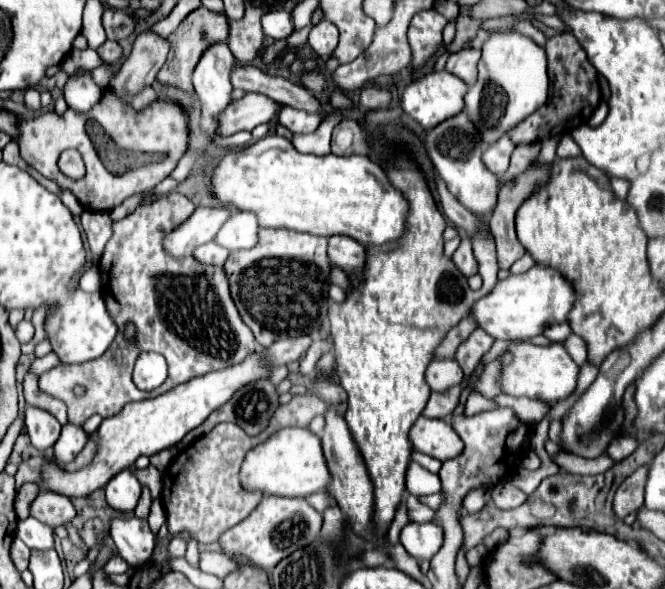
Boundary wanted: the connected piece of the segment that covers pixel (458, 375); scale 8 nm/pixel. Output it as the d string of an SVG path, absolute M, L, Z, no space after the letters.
M454 358L450 360L432 360L426 370L426 384L432 392L444 392L446 388L452 388L460 384L464 378L462 368L456 364Z

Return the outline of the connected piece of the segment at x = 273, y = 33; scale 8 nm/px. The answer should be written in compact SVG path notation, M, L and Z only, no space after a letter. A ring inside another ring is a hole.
M274 10L268 12L266 18L262 18L262 26L264 26L264 34L274 38L274 40L282 40L286 36L292 34L292 22L290 22L290 12L288 10Z

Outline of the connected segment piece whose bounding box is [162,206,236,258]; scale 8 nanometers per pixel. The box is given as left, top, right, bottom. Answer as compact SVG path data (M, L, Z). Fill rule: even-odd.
M196 208L188 220L178 224L164 238L164 250L174 258L190 256L198 246L210 242L220 230L220 224L224 224L234 212L236 210L232 208Z

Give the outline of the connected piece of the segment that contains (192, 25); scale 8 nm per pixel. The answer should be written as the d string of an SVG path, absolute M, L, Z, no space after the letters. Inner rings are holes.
M204 6L196 8L194 12L190 12L182 22L180 26L168 36L168 42L170 42L170 54L168 54L168 60L166 64L162 66L162 70L158 72L158 80L164 82L164 84L174 84L186 92L192 92L192 84L190 84L190 76L204 52L204 48L208 48L208 44L214 44L218 40L226 40L228 38L228 18L226 14L220 14L220 12L212 12L212 10L206 10Z

